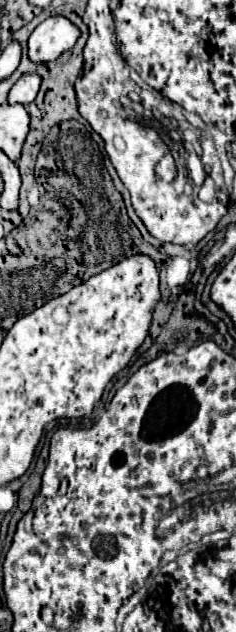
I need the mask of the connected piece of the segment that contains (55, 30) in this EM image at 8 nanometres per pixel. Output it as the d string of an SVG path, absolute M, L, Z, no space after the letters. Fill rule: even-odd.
M51 16L41 22L29 36L29 58L33 62L57 60L63 50L75 46L81 30L65 16Z

